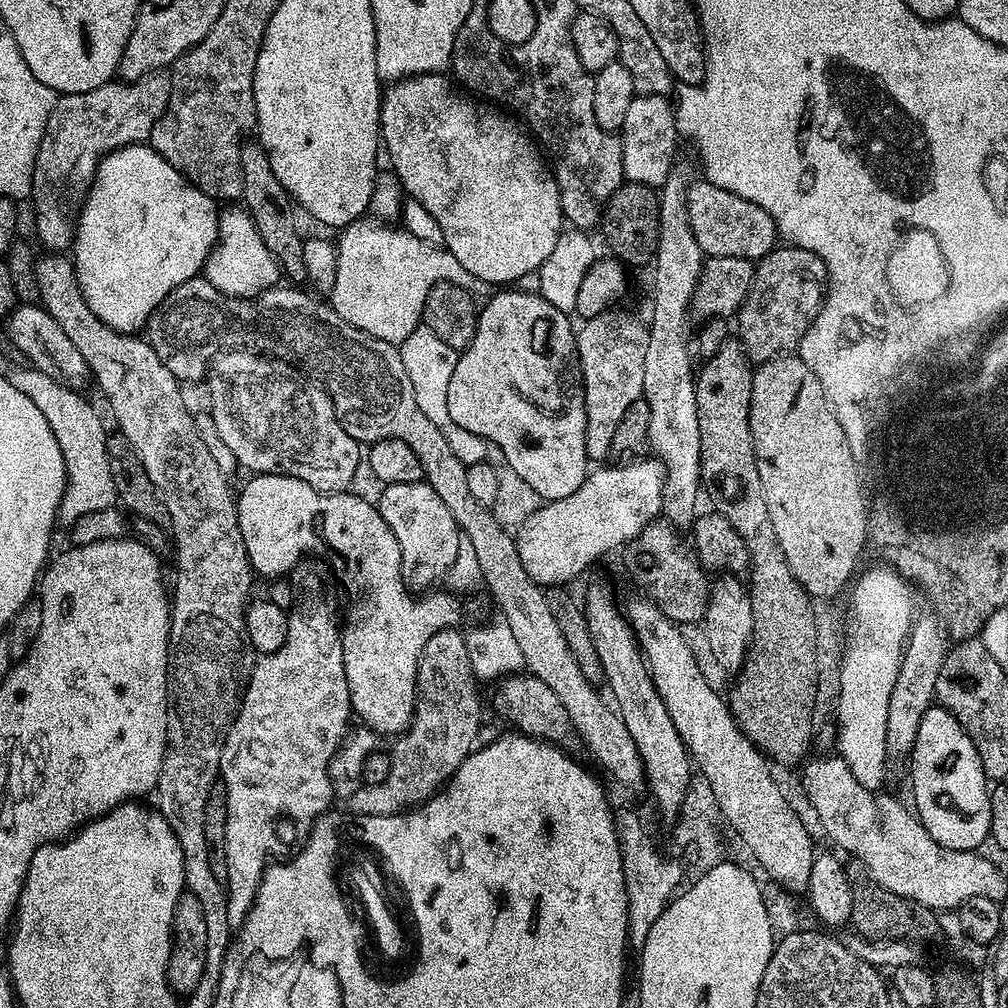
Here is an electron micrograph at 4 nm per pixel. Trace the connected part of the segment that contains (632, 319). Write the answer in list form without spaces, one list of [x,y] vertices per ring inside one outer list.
[[[607,310],[583,321],[576,333],[576,352],[580,355],[580,373],[584,376],[586,454],[592,462],[604,462],[611,457],[614,434],[622,423],[622,416],[644,394],[642,377],[646,375],[649,325],[628,312],[614,311]]]

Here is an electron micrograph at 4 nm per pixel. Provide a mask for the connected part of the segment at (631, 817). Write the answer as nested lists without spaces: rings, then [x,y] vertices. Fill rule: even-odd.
[[[632,812],[619,813],[616,816],[616,833],[620,839],[622,870],[628,895],[628,946],[633,953],[638,954],[644,949],[650,926],[658,922],[658,914],[668,908],[678,889],[685,883],[685,865],[680,865],[676,860],[666,860],[656,849],[656,844],[652,841],[651,834],[644,829],[643,822]]]

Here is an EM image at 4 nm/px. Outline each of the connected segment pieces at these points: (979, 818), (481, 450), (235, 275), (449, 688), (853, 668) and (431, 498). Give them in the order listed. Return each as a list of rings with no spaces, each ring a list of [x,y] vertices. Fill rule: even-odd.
[[[939,706],[928,708],[926,710],[926,714],[922,714],[922,722],[920,723],[920,729],[918,730],[918,738],[912,747],[910,759],[912,759],[912,800],[916,803],[914,812],[918,817],[921,826],[930,834],[930,838],[934,838],[934,842],[938,842],[950,850],[962,848],[964,852],[971,852],[979,849],[981,847],[979,844],[983,842],[984,836],[986,840],[986,834],[991,833],[992,831],[992,797],[988,793],[990,781],[982,770],[982,762],[976,759],[976,751],[974,750],[974,746],[968,743],[968,735],[966,734],[966,730],[962,730],[960,728],[960,723],[953,720],[951,714],[949,712],[945,712],[943,708]]]
[[[423,326],[416,328],[414,334],[410,334],[410,338],[403,340],[398,347],[402,354],[402,362],[406,365],[410,386],[414,386],[414,399],[422,409],[422,414],[426,414],[426,418],[430,418],[430,422],[434,422],[434,426],[438,426],[438,430],[446,434],[450,450],[454,450],[454,454],[464,465],[484,462],[487,458],[488,441],[483,440],[478,434],[462,430],[462,426],[458,426],[452,408],[446,406],[446,394],[450,391],[450,378],[454,374],[457,349],[446,346],[446,342],[442,342],[442,338],[434,334],[434,330]]]
[[[228,206],[220,212],[220,225],[216,235],[216,244],[212,248],[212,254],[204,264],[203,277],[210,282],[210,286],[217,288],[227,296],[251,298],[259,295],[268,288],[274,288],[282,280],[282,269],[276,259],[266,250],[266,242],[262,242],[262,234],[258,234],[258,226],[254,226],[252,217],[240,206]]]
[[[452,626],[440,628],[430,638],[430,642],[422,646],[416,667],[414,714],[407,730],[395,737],[393,744],[396,745],[390,748],[390,775],[384,784],[364,784],[347,797],[347,811],[352,816],[394,816],[431,800],[451,781],[458,766],[462,766],[462,762],[477,747],[476,735],[480,732],[480,696],[476,693],[478,681],[472,674],[467,639],[460,638],[456,644],[454,629]],[[452,655],[456,655],[456,660],[448,660],[448,656]]]
[[[871,569],[864,570],[860,576],[860,588],[856,588],[856,597],[852,599],[852,636],[848,636],[848,644],[852,644],[852,648],[848,648],[846,654],[848,679],[844,683],[844,701],[841,709],[843,717],[842,739],[844,746],[844,761],[854,762],[854,758],[858,758],[858,764],[852,764],[854,778],[862,778],[862,782],[866,782],[866,787],[873,790],[880,790],[884,784],[884,775],[888,772],[888,756],[890,757],[890,749],[886,742],[886,720],[888,718],[887,707],[889,705],[888,691],[892,688],[892,680],[896,680],[896,659],[900,657],[900,636],[905,636],[908,628],[908,588],[904,588],[904,584],[900,584],[900,580],[896,580],[896,576],[892,576],[892,572],[873,572]]]
[[[426,482],[385,484],[379,490],[380,513],[386,526],[394,530],[394,538],[398,538],[400,572],[404,575],[404,583],[416,594],[435,589],[435,584],[447,577],[450,566],[454,564],[454,554],[458,554],[458,542],[462,533],[455,518],[450,510],[446,510],[442,498],[438,498],[438,494],[434,494]]]

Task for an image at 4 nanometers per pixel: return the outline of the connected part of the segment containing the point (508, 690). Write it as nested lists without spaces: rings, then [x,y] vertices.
[[[520,672],[503,677],[494,687],[492,704],[495,710],[514,724],[523,735],[542,739],[570,752],[581,747],[580,736],[573,723],[570,722],[569,712],[554,693],[537,676]]]

